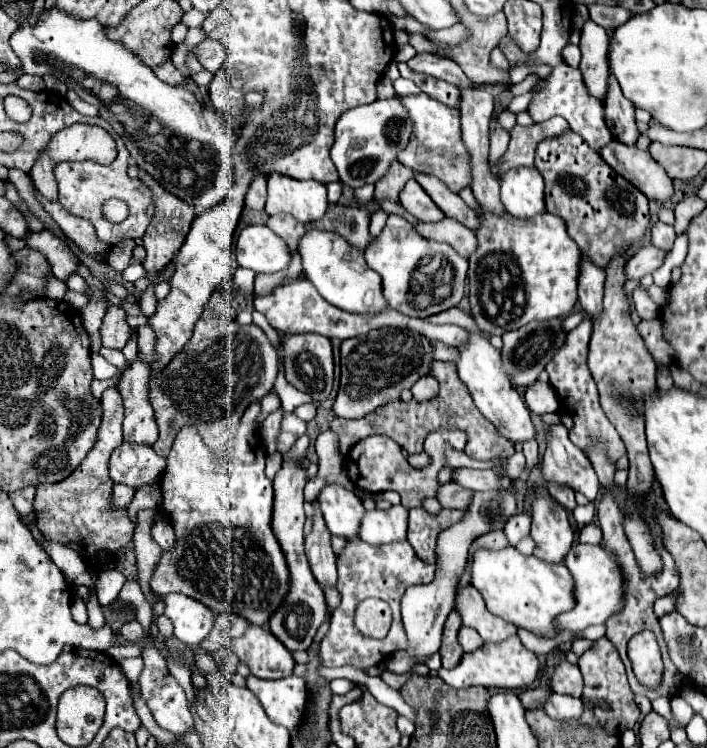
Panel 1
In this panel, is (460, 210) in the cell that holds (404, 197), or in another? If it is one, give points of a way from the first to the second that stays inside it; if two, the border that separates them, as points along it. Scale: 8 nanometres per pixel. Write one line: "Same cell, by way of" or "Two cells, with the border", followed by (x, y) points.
Two cells, with the border (414, 178), (431, 197), (431, 200), (445, 213), (446, 217)

